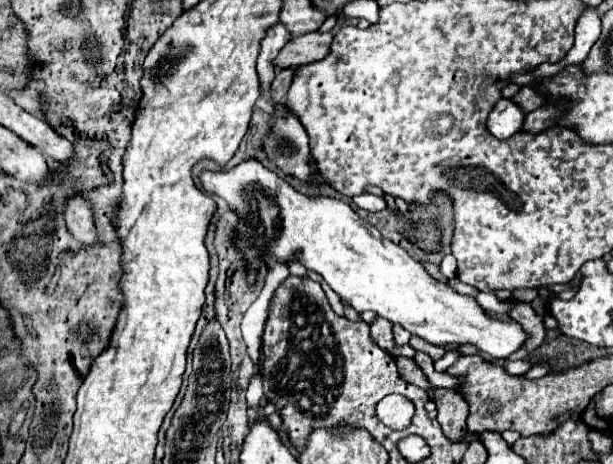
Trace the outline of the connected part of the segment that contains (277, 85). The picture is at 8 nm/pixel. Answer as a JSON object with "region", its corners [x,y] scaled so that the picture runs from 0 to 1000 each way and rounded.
{"region":[[[462,147],[462,151],[455,151],[449,159],[449,172],[445,172],[445,220],[462,220],[465,216],[468,190],[475,185],[478,155],[481,155],[481,147]]]}

